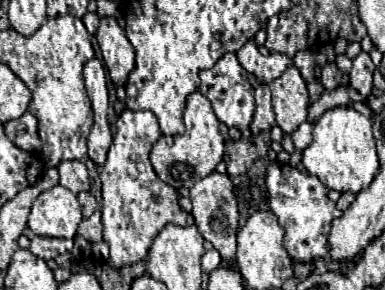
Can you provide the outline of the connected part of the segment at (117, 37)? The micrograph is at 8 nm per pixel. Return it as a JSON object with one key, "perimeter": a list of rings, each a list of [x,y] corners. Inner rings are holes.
{"perimeter":[[[102,17],[96,31],[96,41],[102,51],[102,59],[108,67],[114,85],[124,85],[128,73],[134,69],[134,47],[126,39],[124,29],[114,17]]]}

